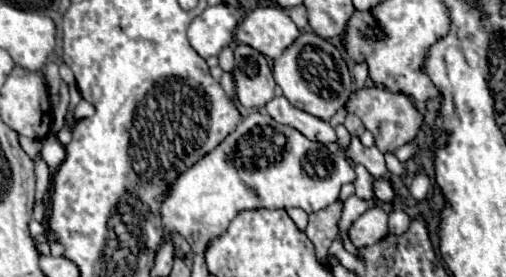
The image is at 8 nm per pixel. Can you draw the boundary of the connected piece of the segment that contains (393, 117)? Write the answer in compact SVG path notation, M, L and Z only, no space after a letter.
M381 86L361 88L359 92L355 92L347 102L347 110L363 120L365 128L375 136L375 146L381 152L393 152L395 148L407 144L409 140L415 138L421 126L421 116L409 102L409 98L405 94L393 94Z

